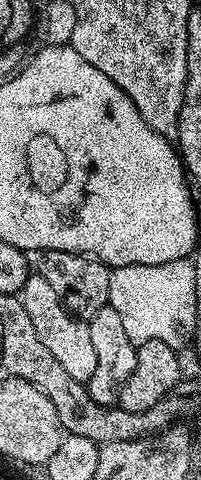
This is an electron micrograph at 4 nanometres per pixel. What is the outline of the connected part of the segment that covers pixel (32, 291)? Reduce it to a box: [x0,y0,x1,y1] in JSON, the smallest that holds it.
[20,273,96,383]

